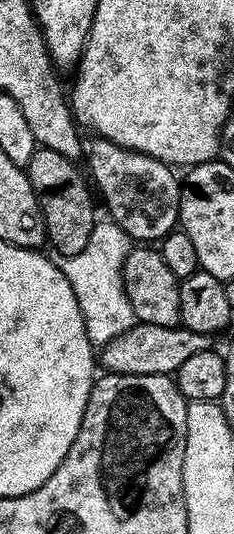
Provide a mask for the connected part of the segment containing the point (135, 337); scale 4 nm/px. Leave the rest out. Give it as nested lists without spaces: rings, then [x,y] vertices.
[[[138,322],[124,336],[116,336],[107,346],[101,347],[100,366],[112,374],[131,374],[132,376],[152,376],[153,374],[177,375],[180,364],[196,352],[211,349],[212,338],[209,334],[192,332],[187,326],[161,326]]]

